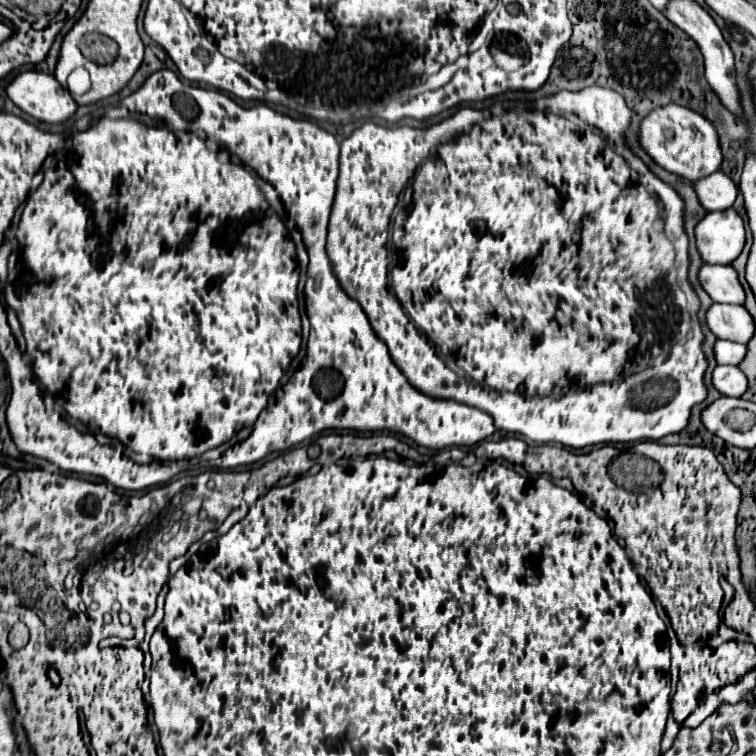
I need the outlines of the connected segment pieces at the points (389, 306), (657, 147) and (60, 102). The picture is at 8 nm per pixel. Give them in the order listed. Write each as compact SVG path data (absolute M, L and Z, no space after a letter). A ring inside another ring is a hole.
M590 86L590 88L585 88L585 89L583 89L583 90L581 90L581 91L579 91L579 92L568 92L568 90L564 90L564 92L558 92L558 93L557 93L557 94L554 94L554 95L552 95L552 96L544 96L544 97L541 97L541 98L539 98L539 99L538 99L538 100L536 100L536 102L535 102L535 103L534 103L534 108L520 108L520 110L504 110L504 112L502 112L502 114L492 114L492 116L488 116L488 118L486 118L486 117L487 117L487 115L486 115L486 116L484 116L484 110L477 110L477 109L474 109L474 108L470 108L470 107L461 107L461 108L460 108L460 109L458 109L458 111L457 111L457 112L456 112L456 114L454 114L454 116L450 116L450 118L446 118L446 120L442 120L442 122L438 122L438 124L432 124L432 126L428 126L428 128L408 128L408 126L405 126L405 118L402 118L402 120L398 120L398 122L388 122L388 120L384 120L384 118L378 118L378 116L372 116L372 118L368 118L368 120L360 120L360 122L348 122L348 124L332 124L332 122L324 122L324 120L314 120L314 118L310 118L310 116L304 116L304 114L300 114L300 112L296 112L296 110L292 110L292 108L288 108L288 106L284 106L284 114L286 114L286 116L290 116L290 118L294 118L294 120L310 120L310 122L314 122L314 124L318 124L318 126L320 126L320 128L324 128L324 130L326 130L326 132L330 132L330 134L332 134L332 136L334 136L334 138L336 138L336 140L338 140L338 144L340 144L340 148L341 148L341 145L342 145L342 150L340 150L340 152L339 152L339 157L340 157L340 166L342 166L342 170L340 170L340 176L338 176L338 188L336 188L336 196L334 196L334 204L332 204L332 212L330 212L330 222L328 222L328 242L326 242L326 252L328 252L328 260L332 260L332 270L334 270L334 272L336 272L336 276L338 276L338 280L340 280L340 286L342 286L342 288L344 288L344 292L346 292L346 294L348 294L348 296L350 296L350 298L354 298L354 300L358 300L358 302L360 302L360 306L362 306L362 310L366 310L366 316L368 316L368 320L370 320L370 326L372 326L372 330L374 330L374 332L376 332L376 336L378 336L378 338L382 338L382 342L384 342L384 344L386 344L386 346L388 346L388 352L390 352L390 356L392 356L392 360L394 360L394 364L396 364L396 366L398 366L398 368L400 368L400 372L402 372L402 374L404 374L404 376L406 376L406 378L408 378L408 380L410 380L410 384L412 384L412 386L416 386L416 388L418 388L418 390L420 390L420 392L424 392L424 394L428 394L428 396L432 396L432 398L442 398L442 400L456 400L456 402L464 402L464 404L468 404L468 406L474 406L474 408L478 408L478 410L482 410L482 412L486 412L486 414L490 414L490 416L492 416L492 418L494 418L494 426L496 426L496 430L504 430L504 432L514 432L514 434L522 434L522 436L526 436L526 438L528 438L528 440L532 440L532 442L538 442L538 444L546 444L546 442L558 442L558 444L564 444L564 446L570 446L570 448L584 448L584 446L594 446L594 444L618 444L618 442L642 442L642 440L660 440L660 438L664 438L664 436L668 436L668 434L678 434L678 432L682 432L682 430L684 430L684 428L686 428L686 426L688 426L688 420L690 420L690 414L692 414L692 408L694 408L694 406L696 406L696 404L700 404L700 402L704 402L704 400L706 400L706 398L708 398L708 388L706 388L706 382L704 382L704 374L706 374L706 370L708 370L708 358L706 358L706 356L704 356L704 352L702 352L702 342L704 342L704 334L703 334L703 333L702 333L702 330L701 330L701 324L700 324L700 322L699 322L699 320L698 320L698 317L697 317L697 314L696 314L696 310L698 310L698 309L699 309L699 307L700 307L700 300L698 300L698 296L697 296L697 294L696 294L696 292L695 292L695 290L690 290L690 286L688 286L688 284L686 284L686 282L684 282L684 284L682 284L682 286L684 286L684 288L688 288L688 290L686 290L686 296L688 296L688 302L690 302L690 308L684 308L684 310L680 310L680 306L676 306L676 304L674 304L674 294L672 294L672 292L670 292L670 290L668 290L668 288L666 288L666 286L660 286L660 282L662 282L662 278L664 278L664 274L665 274L665 276L666 276L666 278L676 278L676 276L678 276L678 278L682 278L682 280L688 280L688 268L689 268L689 263L690 263L690 260L689 260L689 251L688 251L688 248L689 248L689 239L688 239L688 236L686 236L686 232L685 232L685 230L684 230L684 218L683 218L683 217L684 217L684 210L685 210L685 208L684 208L684 202L682 202L682 200L680 200L680 196L678 196L678 192L676 192L676 190L674 190L674 188L672 188L672 186L670 186L670 184L666 184L666 182L664 182L664 180L660 180L660 178L658 178L658 176L656 176L656 174L652 174L652 172L650 172L650 170L648 170L648 168L646 168L646 166L644 166L644 162L642 162L642 160L640 160L640 158L638 158L638 156L636 156L636 154L634 154L634 152L632 152L632 150L630 150L630 148L628 148L628 144L626 144L626 138L624 138L624 132L626 132L626 130L628 130L628 126L630 126L630 120L632 120L632 110L630 110L630 108L628 108L628 104L626 104L626 100L624 100L624 98L622 98L622 96L620 96L620 94L618 94L618 92L612 92L612 90L610 90L610 88L596 88L596 86ZM420 164L422 164L422 170L420 170L420 172L418 172L418 174L416 174L416 176L412 176L412 174L414 174L414 172L416 172L416 168L418 168L418 166L420 166ZM408 180L410 180L410 182L412 182L412 196L410 196L410 202L402 202L402 206L400 206L400 210L398 210L398 214L396 214L396 224L392 224L392 246L394 246L394 248L396 248L396 250L398 250L398 252L396 252L396 254L398 254L398 256L400 256L400 258L398 258L398 262L396 262L396 266L392 266L392 270L388 270L388 274L382 274L382 270L386 270L386 268L388 268L388 248L386 248L386 242L388 242L388 226L390 226L390 216L392 216L392 210L394 210L394 206L396 206L396 202L398 202L398 196L400 196L400 192L402 192L402 188L404 188L404 184L406 184L406 182L408 182ZM584 258L586 258L586 260L590 260L590 262L592 262L592 264L594 264L594 266L596 266L596 268L598 268L598 266L600 266L600 272L598 272L598 274L594 274L594 276L592 276L592 278L590 278L590 280L586 280L586 278L582 278L582 276L580 276L580 260L584 260ZM658 294L666 294L666 300L658 300L658 298L660 298L660 296L658 296ZM648 346L654 346L654 348L656 348L656 350L662 350L662 356L658 356L658 360L656 360L656 362L652 362L652 364L646 364L646 358L644 358L644 356L640 356L640 350L642 350L642 348L648 348ZM616 378L620 378L620 384L612 384L612 382L614 382L614 380L616 380ZM490 388L492 388L492 390L496 390L496 392L512 392L512 394L516 394L516 396L490 396ZM636 390L650 390L650 400L646 400L646 402L648 402L648 404L642 404L642 400L640 400L640 398L638 398L638 402L636 402L636 400L634 400L634 398L632 398L632 396L634 396L634 394L636 394Z
M668 104L652 110L640 124L640 144L656 164L688 180L700 180L718 172L724 160L716 126L700 112L680 104Z
M42 72L18 74L6 94L22 112L48 124L62 124L78 110L72 94L54 76Z

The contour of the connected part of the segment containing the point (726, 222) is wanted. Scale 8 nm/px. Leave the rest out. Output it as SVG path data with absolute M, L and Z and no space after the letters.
M734 208L708 212L696 226L696 246L706 264L732 264L744 244L744 220Z

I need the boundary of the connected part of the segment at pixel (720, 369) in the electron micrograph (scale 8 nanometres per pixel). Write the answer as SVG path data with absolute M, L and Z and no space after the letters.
M716 366L712 382L724 396L742 396L748 390L748 378L738 366Z

